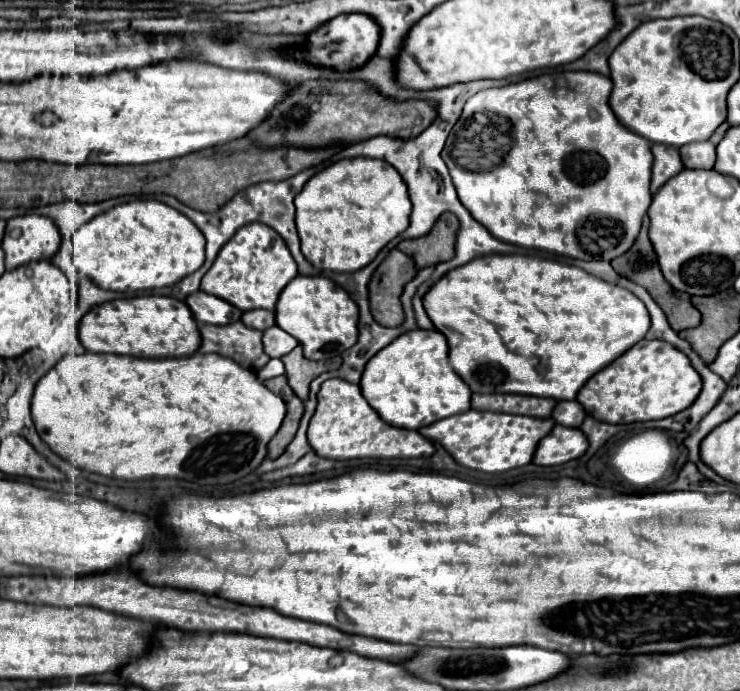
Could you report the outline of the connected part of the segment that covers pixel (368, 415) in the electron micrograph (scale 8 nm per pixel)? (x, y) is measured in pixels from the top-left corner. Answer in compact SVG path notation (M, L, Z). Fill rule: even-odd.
M330 378L320 386L318 406L308 426L308 440L318 456L334 460L350 458L418 458L432 456L434 444L416 430L404 430L380 420L376 410L364 400L360 386Z

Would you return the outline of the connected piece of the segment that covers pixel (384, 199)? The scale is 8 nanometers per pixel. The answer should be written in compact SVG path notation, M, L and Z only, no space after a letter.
M346 158L314 174L294 200L302 254L318 270L356 272L408 228L410 198L406 184L384 160Z

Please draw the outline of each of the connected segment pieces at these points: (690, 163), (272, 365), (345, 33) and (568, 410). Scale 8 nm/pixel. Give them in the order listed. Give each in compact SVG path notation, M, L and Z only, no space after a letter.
M712 142L686 144L680 148L684 168L706 168L710 170L716 160L716 146Z
M272 358L264 368L258 370L260 380L268 380L268 378L274 378L278 374L284 374L284 364L278 358Z
M340 14L334 20L326 22L324 26L310 32L308 42L302 52L298 52L298 58L310 60L314 64L332 66L338 70L350 70L356 66L362 66L366 60L370 60L376 54L378 40L382 36L382 28L378 28L378 22L372 16L366 14Z
M562 400L562 402L556 404L556 408L552 412L552 418L554 418L556 424L578 428L582 424L582 420L586 418L586 412L576 400L570 400L570 402Z

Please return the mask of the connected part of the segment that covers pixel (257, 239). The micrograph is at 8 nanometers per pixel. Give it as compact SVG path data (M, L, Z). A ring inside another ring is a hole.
M252 222L248 226L242 226L232 236L232 240L218 252L218 258L214 260L212 268L202 278L200 290L234 304L242 312L254 308L274 310L282 288L296 276L296 262L282 236L278 236L266 224Z

